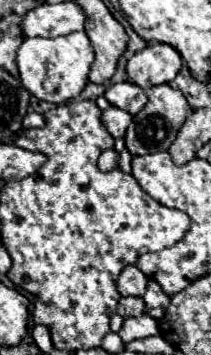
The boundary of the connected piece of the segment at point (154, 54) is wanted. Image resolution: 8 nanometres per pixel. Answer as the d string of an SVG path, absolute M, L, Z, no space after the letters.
M149 44L127 62L127 76L141 88L171 82L181 70L181 54L169 44Z

